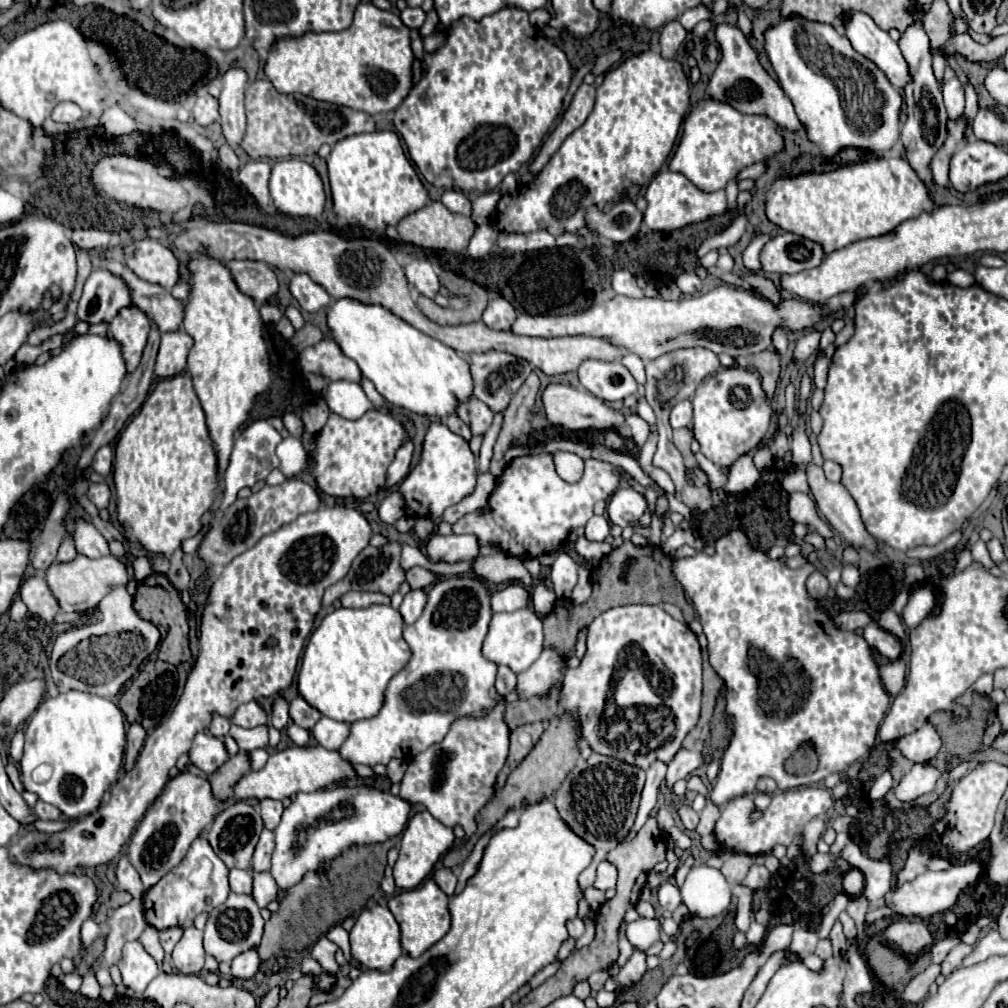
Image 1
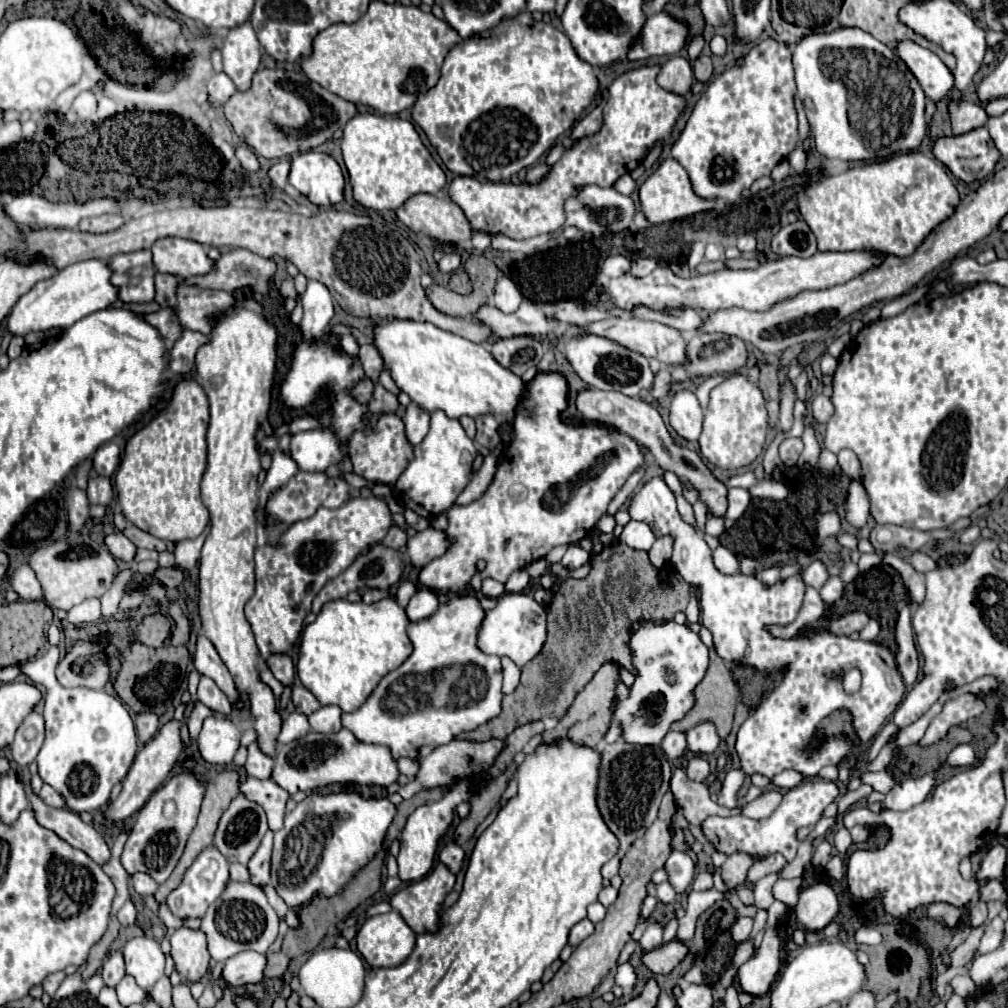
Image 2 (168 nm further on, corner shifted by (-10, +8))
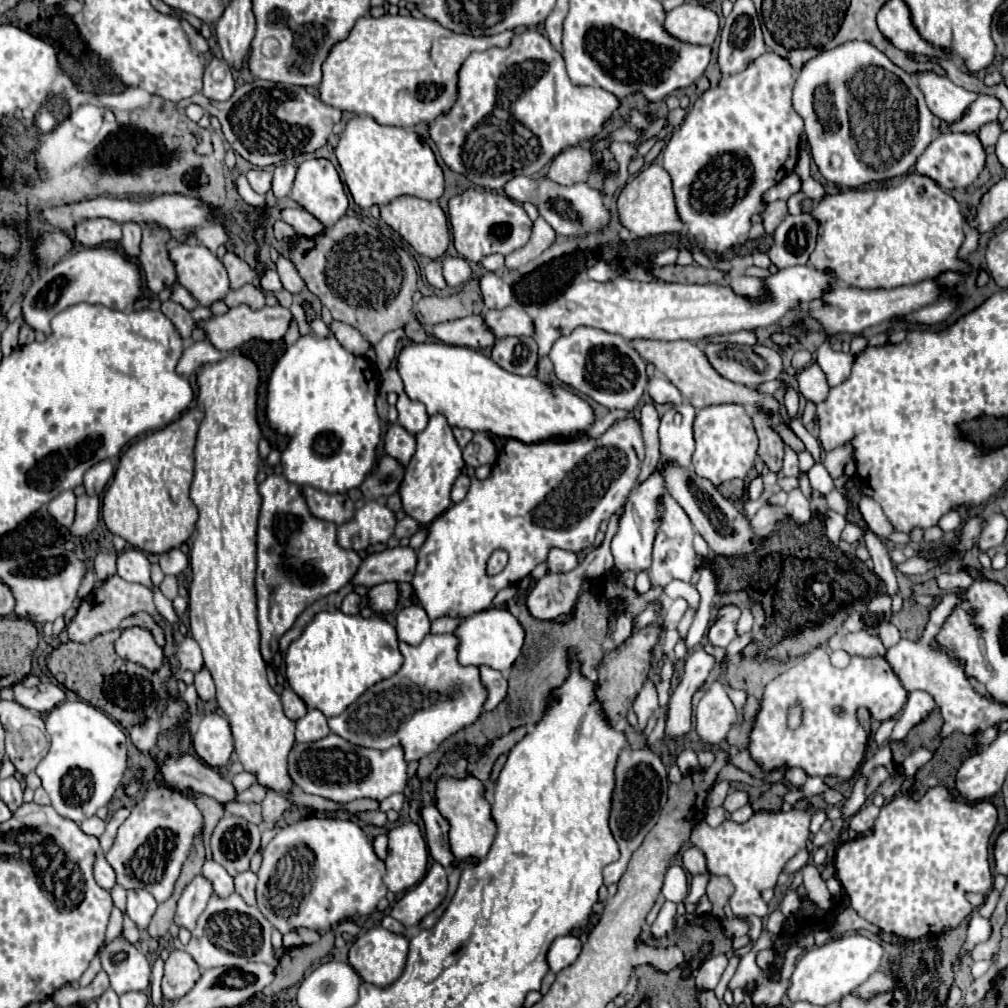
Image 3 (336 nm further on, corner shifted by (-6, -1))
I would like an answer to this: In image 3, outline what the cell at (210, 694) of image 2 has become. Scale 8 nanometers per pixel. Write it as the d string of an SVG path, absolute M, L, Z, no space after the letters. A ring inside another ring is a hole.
M206 668L198 670L194 674L194 686L198 690L198 696L206 702L206 700L212 700L214 698L214 680L210 676L210 672Z

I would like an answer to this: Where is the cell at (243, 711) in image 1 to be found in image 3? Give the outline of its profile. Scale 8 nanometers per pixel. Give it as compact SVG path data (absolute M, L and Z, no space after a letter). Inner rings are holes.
M186 636L186 638L176 646L174 656L178 658L180 670L192 670L192 672L198 672L198 668L204 666L202 654L198 652L198 644L196 644L196 640L194 640L192 636Z

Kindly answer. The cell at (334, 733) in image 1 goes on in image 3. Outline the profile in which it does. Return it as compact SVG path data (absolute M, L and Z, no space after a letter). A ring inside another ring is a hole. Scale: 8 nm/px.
M308 710L306 716L302 716L296 722L296 742L316 742L330 734L330 728L326 728L326 716L320 710Z

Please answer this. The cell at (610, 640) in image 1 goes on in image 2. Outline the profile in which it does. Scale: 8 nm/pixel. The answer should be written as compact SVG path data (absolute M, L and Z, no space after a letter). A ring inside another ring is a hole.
M642 619L630 627L628 649L632 653L636 681L630 687L628 697L618 699L612 717L622 729L622 739L626 743L656 747L672 729L672 723L684 719L694 707L694 689L708 669L708 647L686 623L680 625L674 619Z

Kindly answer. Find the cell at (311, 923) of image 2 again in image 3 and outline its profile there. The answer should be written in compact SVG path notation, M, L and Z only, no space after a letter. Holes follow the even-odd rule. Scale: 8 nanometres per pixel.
M326 932L320 938L318 944L286 950L284 956L278 962L276 978L268 986L268 994L276 994L276 992L282 992L286 988L296 986L304 978L306 970L310 966L314 966L316 962L320 962L332 950L332 946L334 946L334 934L332 932Z

